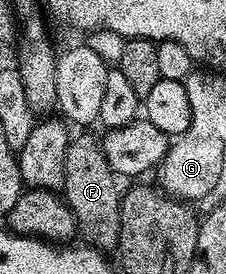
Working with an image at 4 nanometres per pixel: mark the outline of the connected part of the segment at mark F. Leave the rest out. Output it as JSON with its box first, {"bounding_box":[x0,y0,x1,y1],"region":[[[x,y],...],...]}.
{"bounding_box":[61,135,122,246],"region":[[[75,135],[68,146],[68,154],[64,158],[64,186],[61,195],[72,210],[78,223],[77,235],[83,236],[90,246],[102,244],[117,245],[120,234],[120,218],[122,202],[120,199],[119,177],[115,176],[108,158],[104,158],[102,141],[96,135]]]}

